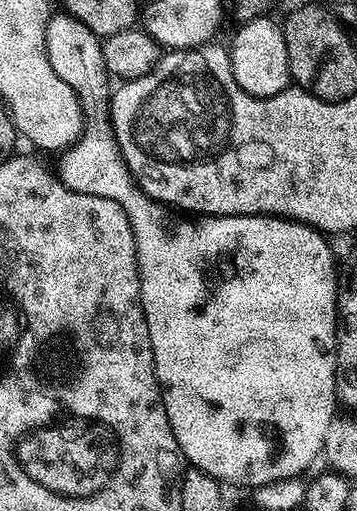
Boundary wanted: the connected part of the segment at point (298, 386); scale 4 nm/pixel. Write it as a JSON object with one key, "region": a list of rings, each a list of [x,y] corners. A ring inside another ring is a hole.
{"region":[[[55,34],[46,36],[47,56],[54,72],[61,80],[67,82],[79,100],[82,108],[82,133],[77,142],[61,151],[62,167],[56,173],[69,190],[104,196],[108,200],[116,200],[120,208],[124,208],[124,216],[128,216],[128,224],[134,233],[136,256],[138,257],[138,275],[140,276],[140,296],[144,316],[148,320],[148,336],[152,340],[152,356],[154,371],[158,377],[158,385],[162,388],[162,403],[168,412],[168,420],[172,424],[172,432],[182,449],[182,456],[193,469],[208,472],[223,484],[231,482],[234,486],[263,486],[276,480],[297,478],[305,475],[305,470],[319,461],[322,454],[324,438],[329,425],[335,420],[334,406],[339,405],[336,392],[336,336],[338,335],[338,276],[336,261],[330,251],[327,239],[321,230],[305,226],[303,222],[292,222],[289,218],[275,218],[265,214],[236,214],[233,216],[194,216],[191,222],[177,222],[173,218],[171,207],[150,198],[139,188],[134,177],[130,175],[126,161],[114,139],[114,129],[110,119],[110,95],[112,93],[111,75],[106,73],[103,39],[96,34]]]}

